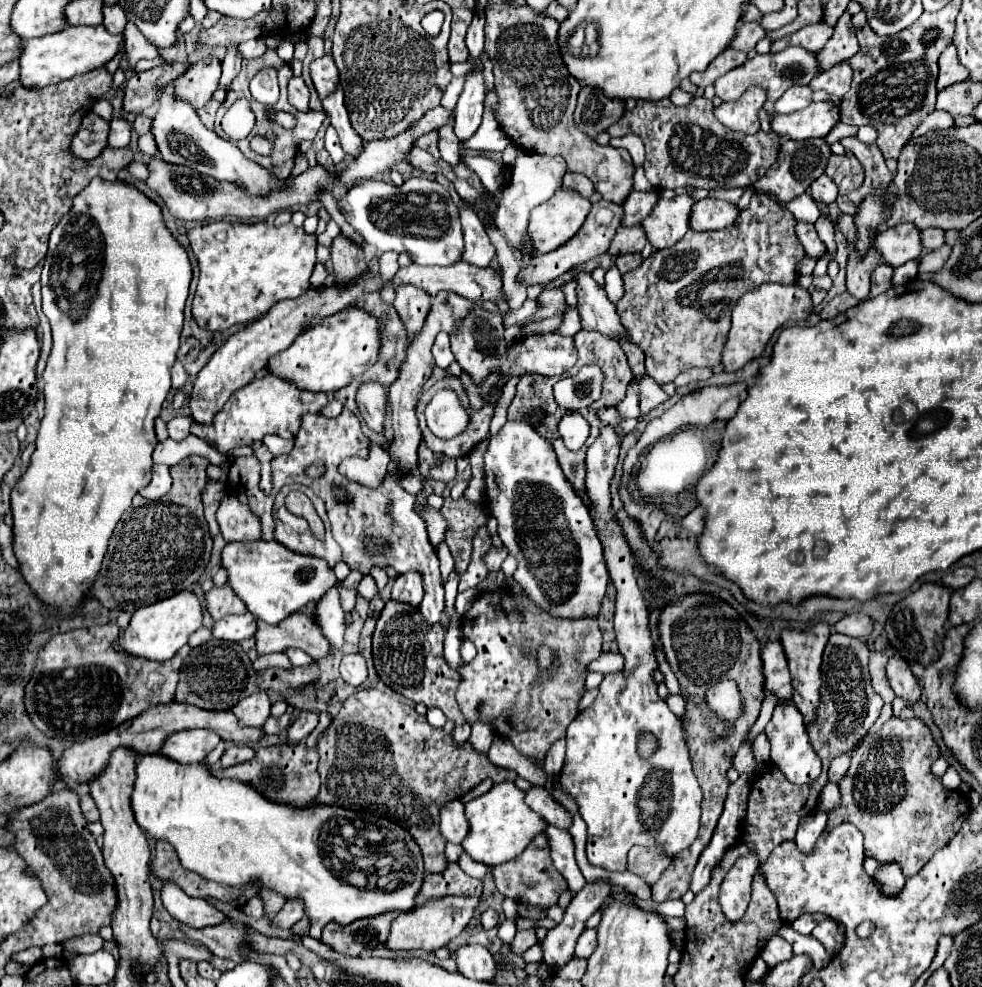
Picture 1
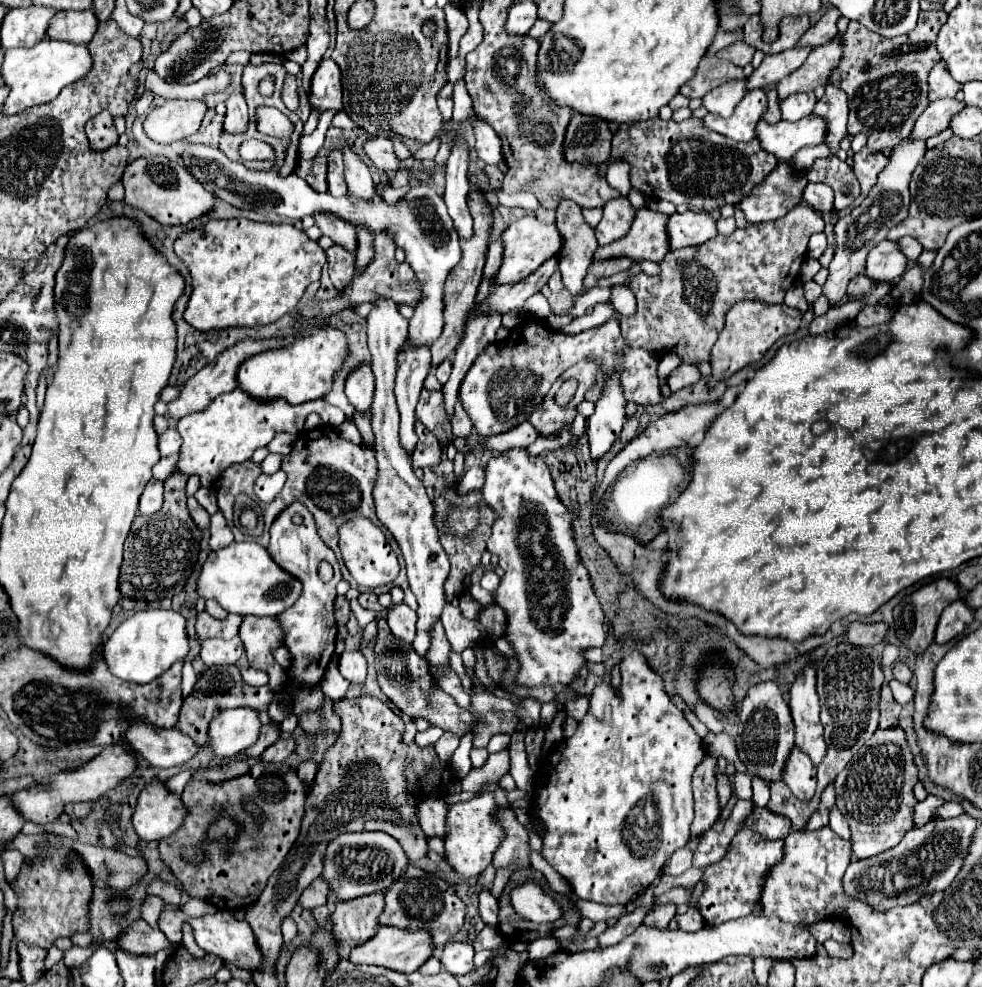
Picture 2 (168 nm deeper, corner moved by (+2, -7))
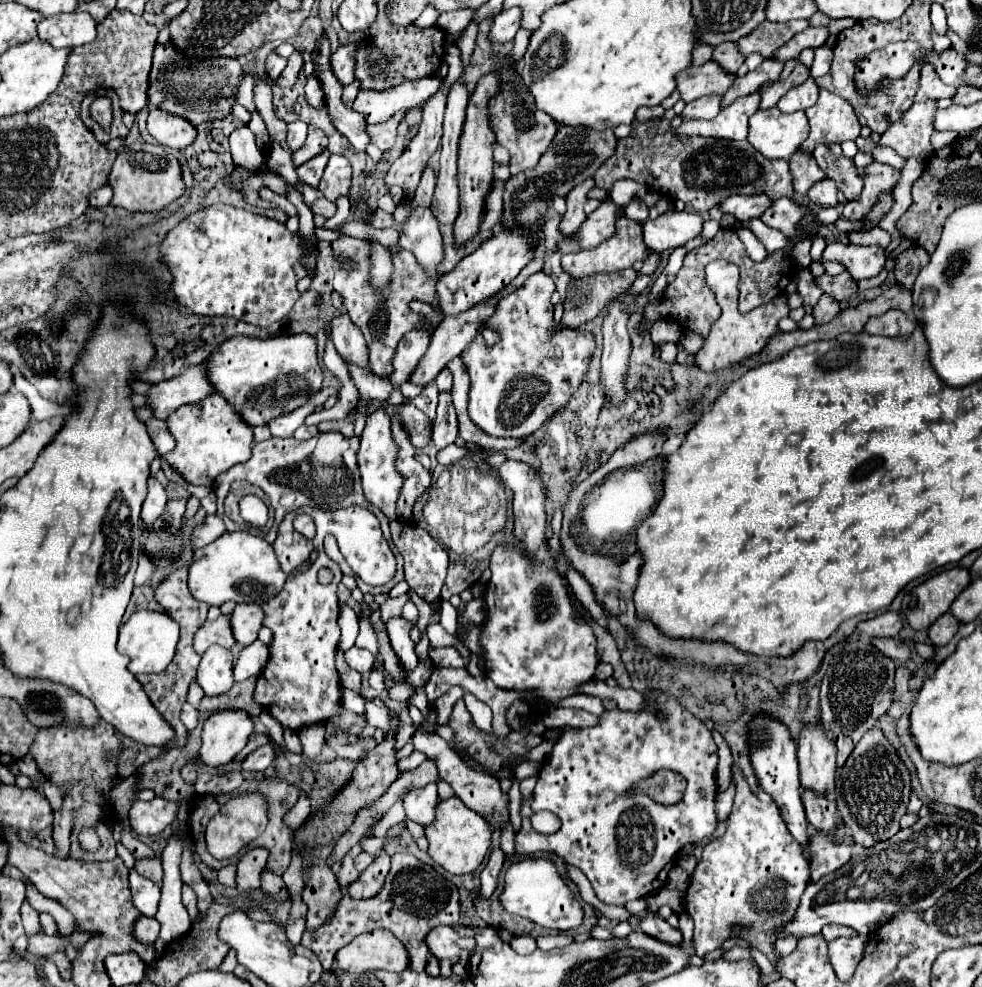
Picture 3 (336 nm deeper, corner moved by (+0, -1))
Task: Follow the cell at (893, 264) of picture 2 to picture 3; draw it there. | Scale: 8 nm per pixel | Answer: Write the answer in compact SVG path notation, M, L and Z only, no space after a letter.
M831 242L827 244L821 256L821 262L825 260L843 262L849 274L855 280L861 280L861 278L877 276L885 268L887 256L885 256L885 248L881 246L855 246L855 244Z

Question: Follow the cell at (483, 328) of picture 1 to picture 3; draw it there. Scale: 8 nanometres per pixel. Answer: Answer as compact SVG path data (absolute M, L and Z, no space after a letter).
M537 272L527 278L527 284L505 296L499 302L499 308L491 320L487 320L487 328L501 330L503 338L491 346L487 360L463 360L469 370L471 388L469 388L469 416L471 420L489 436L503 436L503 438L519 438L535 432L541 424L553 416L583 384L583 376L587 376L587 368L591 356L597 348L595 336L583 328L557 328L553 320L553 306L551 294L555 292L553 280L545 272Z

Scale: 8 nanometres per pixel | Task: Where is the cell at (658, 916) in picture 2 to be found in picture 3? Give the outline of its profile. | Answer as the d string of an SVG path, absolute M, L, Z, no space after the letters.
M645 916L639 924L639 930L657 938L657 940L663 940L663 942L669 942L669 944L679 944L683 940L681 932L677 928L673 928L665 918L661 916Z

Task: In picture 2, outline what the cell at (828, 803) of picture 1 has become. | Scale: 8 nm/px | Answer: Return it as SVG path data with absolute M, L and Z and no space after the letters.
M837 806L831 808L831 814L829 814L829 826L843 838L843 840L851 840L851 832L849 832L849 824L847 820L841 816L841 812L837 810Z

